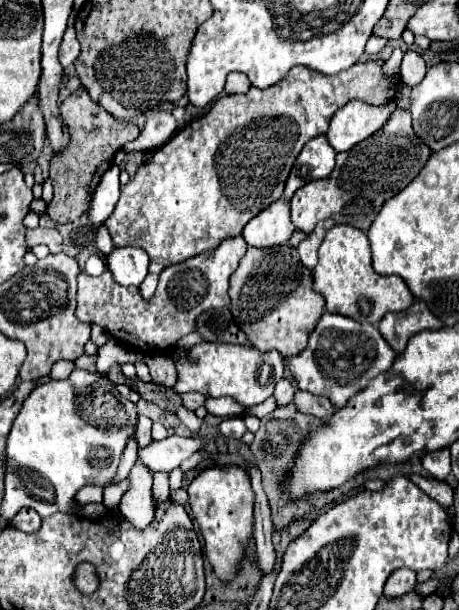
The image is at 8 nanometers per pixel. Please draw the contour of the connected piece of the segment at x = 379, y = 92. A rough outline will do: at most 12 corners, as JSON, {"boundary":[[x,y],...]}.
{"boundary":[[382,62],[292,68],[220,96],[104,222],[160,272],[282,196],[342,104],[386,104]]}

